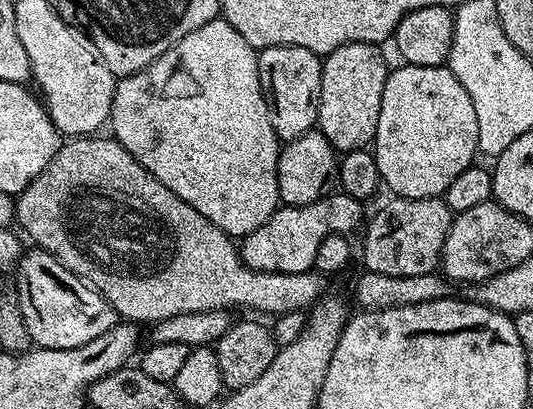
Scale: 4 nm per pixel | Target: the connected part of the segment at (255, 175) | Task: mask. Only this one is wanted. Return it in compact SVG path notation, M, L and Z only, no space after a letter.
M224 18L208 21L176 41L156 61L134 75L117 80L108 127L160 185L172 189L196 213L204 213L225 235L251 235L280 206L278 153L280 140L272 129L270 110L260 85L258 51Z

